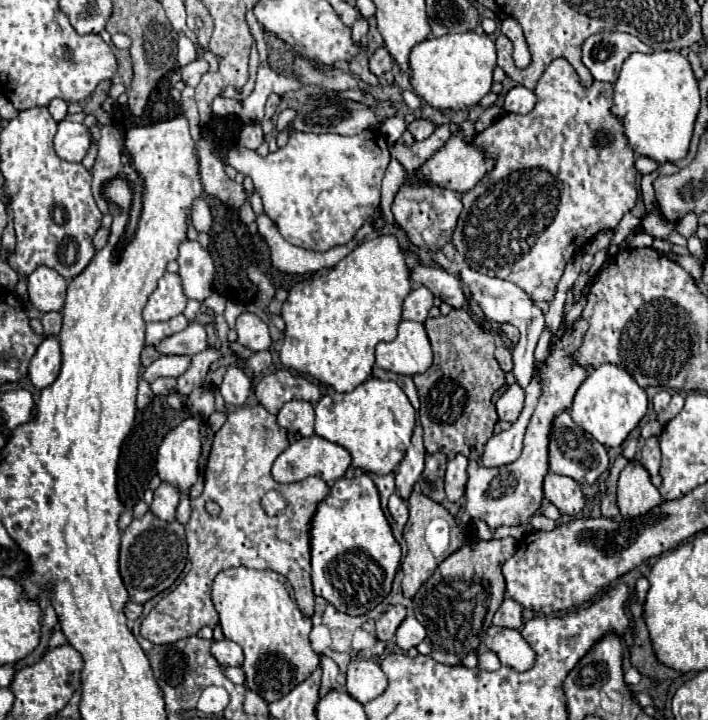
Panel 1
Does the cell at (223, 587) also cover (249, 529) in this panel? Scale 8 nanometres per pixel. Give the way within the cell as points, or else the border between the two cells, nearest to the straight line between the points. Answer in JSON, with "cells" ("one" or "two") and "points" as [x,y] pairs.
{"cells":"two","points":[[219,624],[219,614],[212,602],[211,593],[214,580],[220,572],[228,568],[240,566],[270,569],[274,570],[274,572]]}

